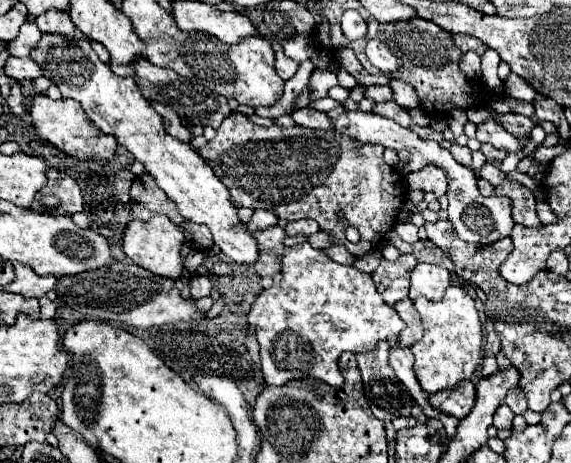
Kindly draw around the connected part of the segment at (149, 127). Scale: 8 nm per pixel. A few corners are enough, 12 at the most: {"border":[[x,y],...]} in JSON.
{"border":[[43,33],[31,59],[237,263],[257,261],[227,187],[165,133],[91,39]]}

